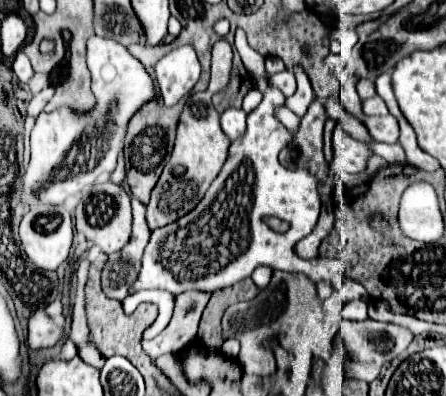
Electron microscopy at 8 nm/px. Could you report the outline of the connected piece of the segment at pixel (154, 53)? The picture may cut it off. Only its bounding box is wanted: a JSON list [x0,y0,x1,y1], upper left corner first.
[128,44,170,72]

